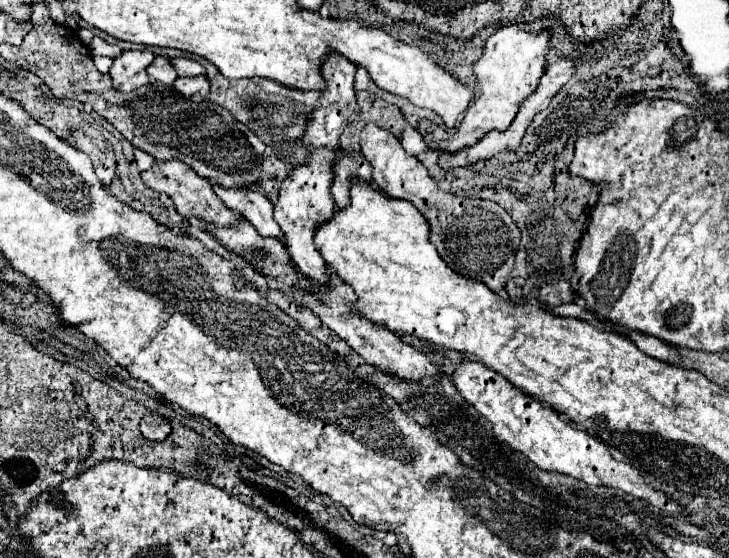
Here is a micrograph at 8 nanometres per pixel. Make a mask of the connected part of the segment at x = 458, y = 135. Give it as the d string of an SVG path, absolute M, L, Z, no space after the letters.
M508 25L498 29L484 47L484 55L474 63L474 75L478 77L480 93L474 99L474 103L468 107L458 131L454 129L442 129L430 121L420 121L418 131L424 137L424 143L430 149L442 149L448 153L454 153L462 147L474 145L484 137L488 131L498 129L504 131L514 121L520 101L524 97L532 95L536 91L540 77L546 73L546 53L550 49L550 29L544 29L542 33L528 33L520 29L518 25Z

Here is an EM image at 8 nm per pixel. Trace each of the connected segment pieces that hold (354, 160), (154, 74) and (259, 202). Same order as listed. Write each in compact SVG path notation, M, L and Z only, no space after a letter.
M338 151L336 163L334 163L332 195L336 199L336 205L342 209L346 209L348 201L350 201L350 197L348 197L350 177L370 183L372 181L372 167L368 165L368 161L364 161L362 153L358 153L358 151Z
M156 57L146 71L148 71L148 75L152 79L156 79L160 83L166 83L166 85L172 85L174 79L178 77L176 71L174 71L174 67L170 65L170 59L166 59L166 57Z
M214 185L214 189L230 209L238 209L242 213L254 225L254 229L260 231L260 235L280 239L284 245L284 233L272 215L272 203L262 193L222 189L220 185Z

